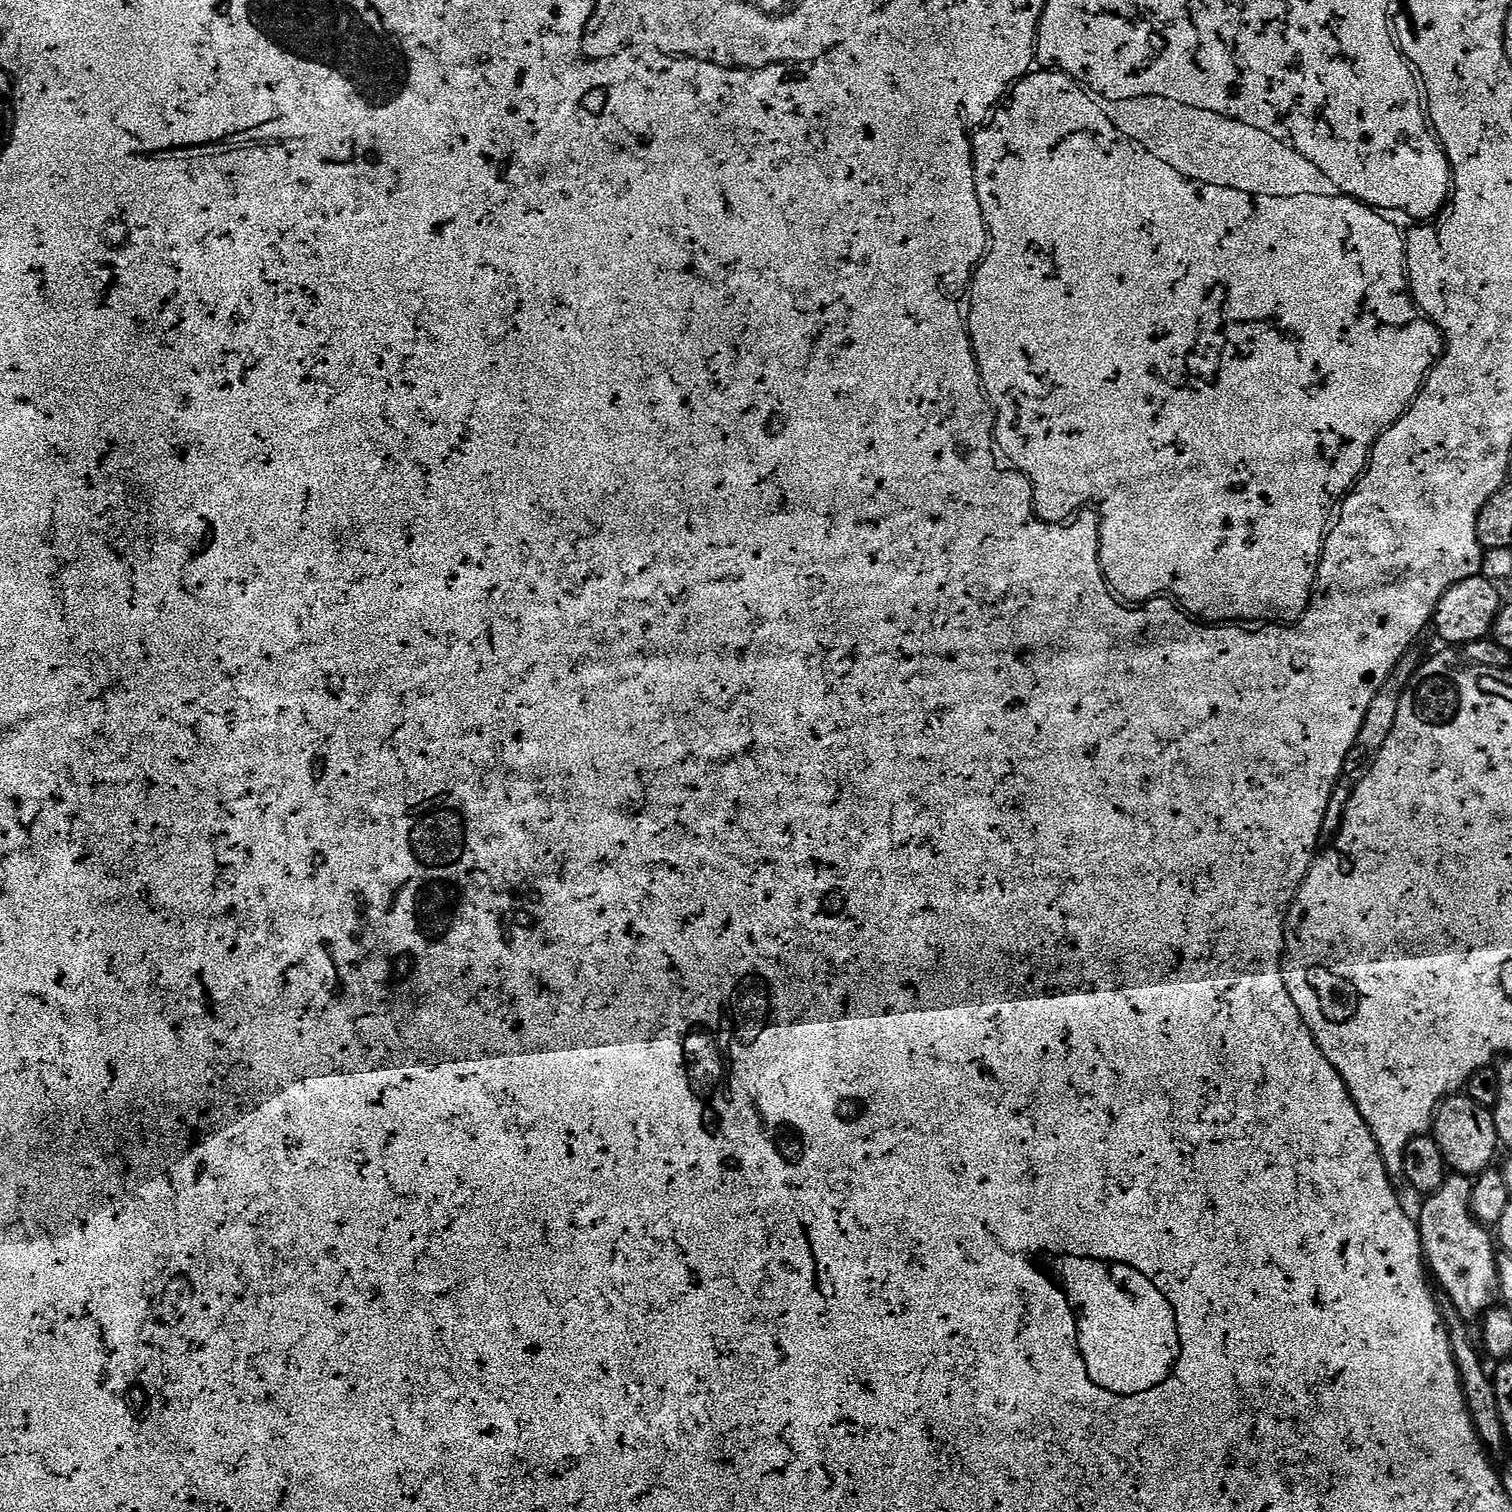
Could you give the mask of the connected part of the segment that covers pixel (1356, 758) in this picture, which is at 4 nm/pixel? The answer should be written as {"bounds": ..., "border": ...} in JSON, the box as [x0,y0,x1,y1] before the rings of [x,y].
{"bounds":[1324,650,1422,837],"border":[[[1413,650],[1405,654],[1398,662],[1398,666],[1394,666],[1390,678],[1386,678],[1382,690],[1378,690],[1378,694],[1374,694],[1374,702],[1370,702],[1370,710],[1366,710],[1366,718],[1362,718],[1362,730],[1358,730],[1358,738],[1342,766],[1340,780],[1336,783],[1335,790],[1332,791],[1330,806],[1326,810],[1326,818],[1324,819],[1325,837],[1335,837],[1336,833],[1339,832],[1344,811],[1350,802],[1350,794],[1358,786],[1358,782],[1362,782],[1362,778],[1368,772],[1368,765],[1382,750],[1382,746],[1386,746],[1386,738],[1390,738],[1390,730],[1394,730],[1394,722],[1398,718],[1398,706],[1402,694],[1408,689],[1408,684],[1412,681],[1412,675],[1420,669],[1422,656],[1419,656],[1418,652]]]}

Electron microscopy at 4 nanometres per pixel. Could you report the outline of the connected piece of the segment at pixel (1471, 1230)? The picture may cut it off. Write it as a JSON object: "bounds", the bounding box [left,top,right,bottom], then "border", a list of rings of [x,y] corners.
{"bounds":[1418,1174,1500,1321],"border":[[[1459,1174],[1449,1175],[1443,1186],[1437,1192],[1431,1193],[1428,1200],[1420,1208],[1418,1215],[1418,1227],[1420,1229],[1420,1241],[1424,1247],[1424,1259],[1435,1283],[1440,1283],[1439,1291],[1458,1310],[1458,1314],[1466,1321],[1479,1321],[1491,1308],[1497,1307],[1500,1300],[1500,1282],[1498,1280],[1498,1244],[1493,1233],[1485,1225],[1477,1220],[1472,1213],[1472,1185],[1469,1177]]]}

